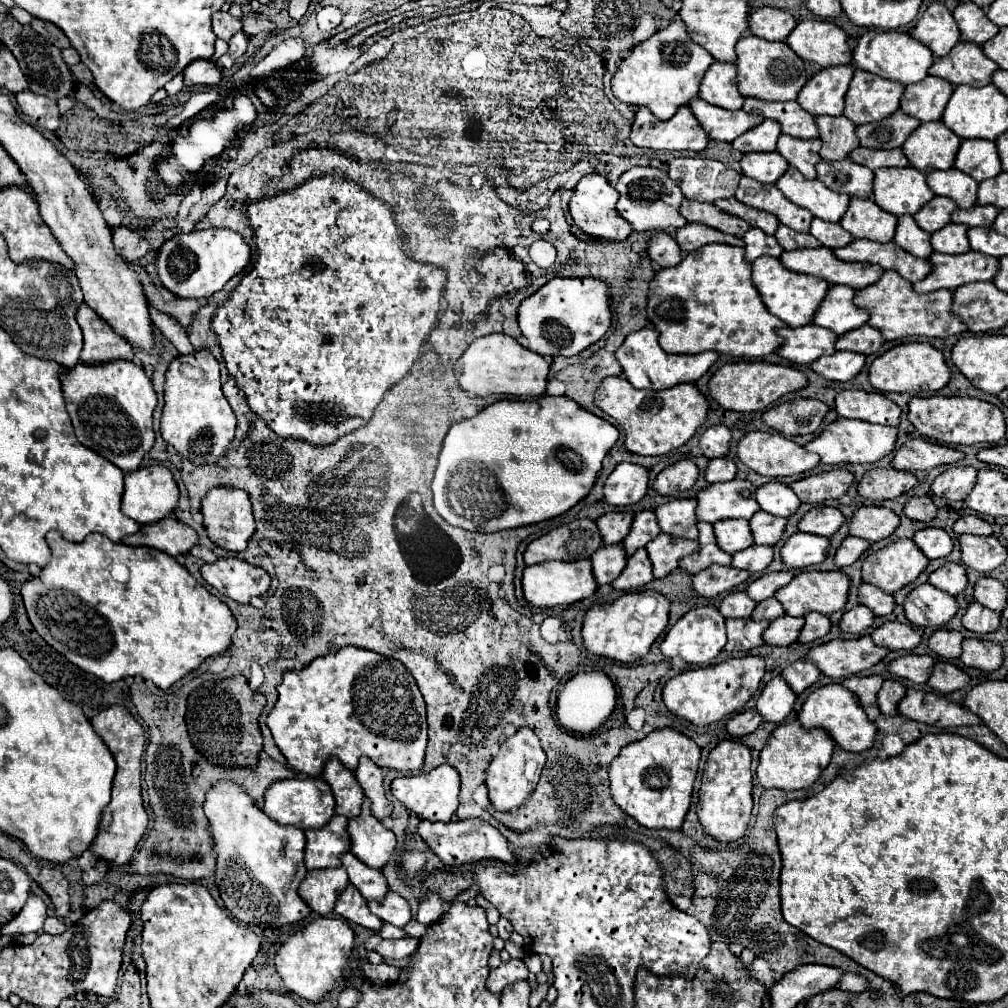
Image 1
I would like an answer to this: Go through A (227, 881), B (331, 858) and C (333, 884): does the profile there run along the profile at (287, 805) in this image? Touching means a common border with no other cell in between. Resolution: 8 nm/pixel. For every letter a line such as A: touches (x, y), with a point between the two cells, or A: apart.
A: touches (281, 824)
B: touches (322, 826)
C: apart

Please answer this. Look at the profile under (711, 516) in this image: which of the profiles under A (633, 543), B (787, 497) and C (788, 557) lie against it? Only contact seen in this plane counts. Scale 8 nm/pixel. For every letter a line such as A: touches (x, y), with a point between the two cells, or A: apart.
A: apart
B: touches (756, 500)
C: apart

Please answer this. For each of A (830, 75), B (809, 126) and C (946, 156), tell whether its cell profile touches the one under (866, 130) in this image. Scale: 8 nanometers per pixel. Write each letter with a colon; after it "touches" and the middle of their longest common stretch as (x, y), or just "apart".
A: apart
B: apart
C: touches (910, 134)

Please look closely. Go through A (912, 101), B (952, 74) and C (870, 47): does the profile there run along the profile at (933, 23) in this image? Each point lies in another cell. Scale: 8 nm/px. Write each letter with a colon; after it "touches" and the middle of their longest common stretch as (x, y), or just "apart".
A: apart
B: touches (948, 52)
C: touches (922, 43)

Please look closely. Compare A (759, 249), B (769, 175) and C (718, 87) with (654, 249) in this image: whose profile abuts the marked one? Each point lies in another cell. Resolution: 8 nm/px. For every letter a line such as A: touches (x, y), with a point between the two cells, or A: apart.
A: apart
B: apart
C: apart

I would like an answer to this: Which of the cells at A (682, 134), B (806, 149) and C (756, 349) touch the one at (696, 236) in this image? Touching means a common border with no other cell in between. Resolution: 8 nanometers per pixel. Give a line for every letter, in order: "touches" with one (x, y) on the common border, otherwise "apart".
A: apart
B: apart
C: touches (713, 243)

